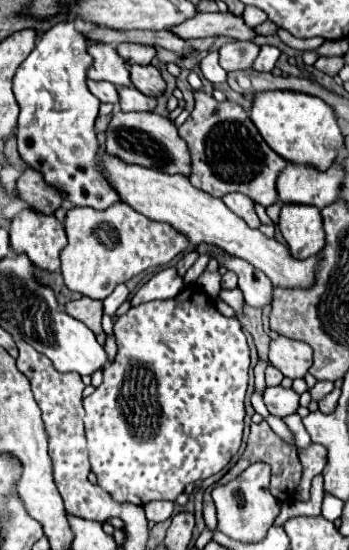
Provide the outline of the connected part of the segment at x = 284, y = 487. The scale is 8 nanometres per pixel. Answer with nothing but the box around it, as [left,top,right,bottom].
[221,421,301,499]

